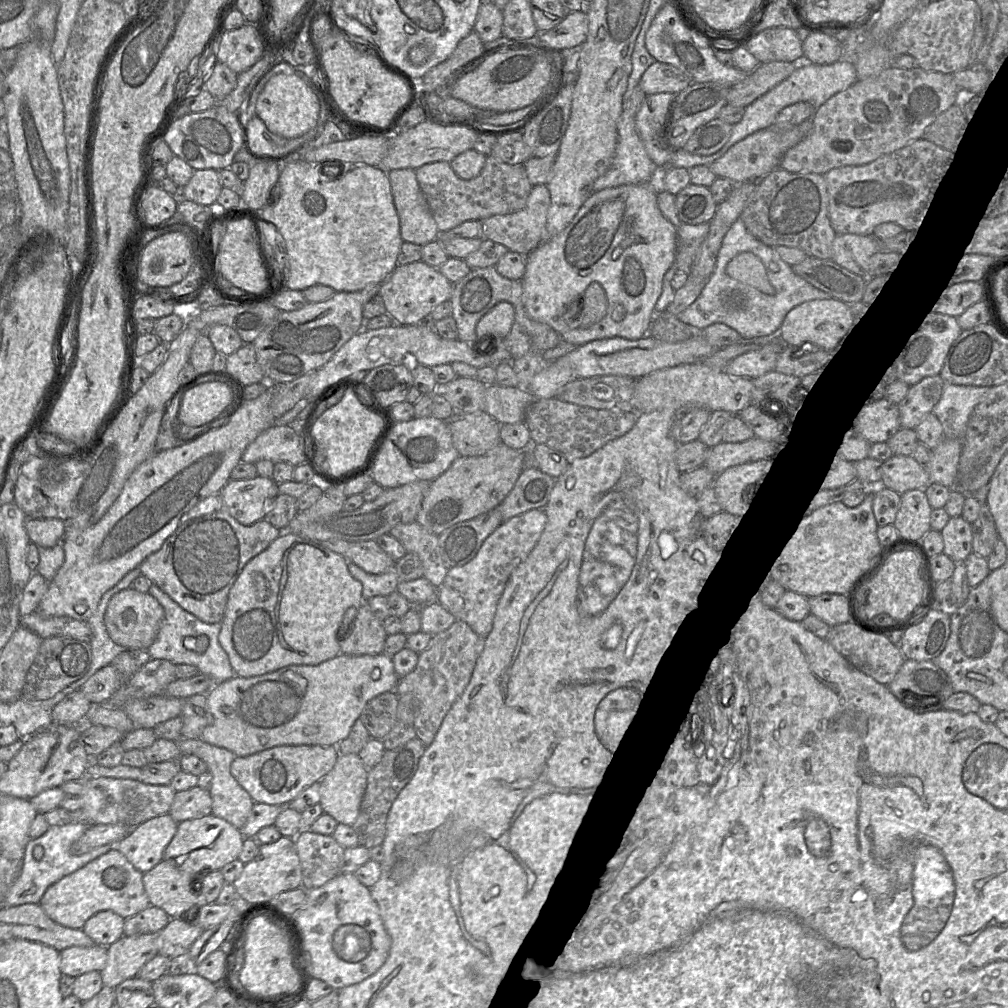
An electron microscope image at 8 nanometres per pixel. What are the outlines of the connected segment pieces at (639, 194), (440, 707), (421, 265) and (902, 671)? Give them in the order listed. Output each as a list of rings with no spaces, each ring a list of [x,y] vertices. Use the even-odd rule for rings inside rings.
[[[651,182],[627,184],[592,193],[562,232],[525,256],[526,268],[520,281],[528,315],[536,321],[548,324],[563,341],[576,346],[605,338],[638,340],[646,336],[655,313],[654,305],[662,291],[664,274],[674,264],[676,251],[676,228],[661,213],[657,195]],[[594,282],[599,283],[605,291],[606,314],[589,328],[572,328],[571,324],[579,321],[582,314],[584,292]]]
[[[461,620],[432,636],[428,646],[418,654],[418,662],[411,672],[400,678],[394,691],[398,695],[411,693],[418,700],[414,717],[416,737],[427,747],[434,739],[443,718],[468,684],[485,638],[475,633]]]
[[[422,260],[397,265],[391,275],[381,284],[379,295],[384,301],[386,313],[399,325],[415,325],[429,317],[432,310],[449,301],[453,284],[438,270]]]
[[[905,659],[894,679],[887,685],[906,707],[916,711],[937,711],[953,693],[951,681],[946,673],[932,660]]]

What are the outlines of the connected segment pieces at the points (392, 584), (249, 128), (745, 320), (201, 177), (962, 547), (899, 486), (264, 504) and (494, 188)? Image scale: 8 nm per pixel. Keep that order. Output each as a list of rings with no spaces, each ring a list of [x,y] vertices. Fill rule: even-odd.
[[[349,561],[348,570],[355,579],[362,583],[364,602],[375,596],[387,597],[397,590],[399,580],[394,570],[389,570],[381,574],[371,574]]]
[[[252,117],[245,128],[245,145],[253,154],[277,157],[298,149],[307,149],[304,137],[284,138],[269,131],[258,117]]]
[[[738,218],[731,225],[722,240],[721,247],[716,258],[715,269],[702,289],[700,295],[690,306],[676,316],[679,320],[692,327],[694,331],[701,331],[713,323],[723,323],[736,330],[741,337],[755,338],[766,335],[777,335],[786,314],[797,305],[800,305],[806,301],[828,299],[830,297],[831,296],[826,292],[819,290],[802,277],[795,274],[792,270],[792,266],[781,260],[779,255],[774,251],[773,247],[764,244],[759,239],[754,237],[747,230],[744,222]],[[742,252],[752,252],[762,261],[766,270],[768,281],[774,288],[773,294],[766,294],[756,287],[734,279],[728,275],[726,272],[728,263],[736,255]]]
[[[200,169],[194,170],[192,177],[183,187],[183,194],[186,200],[209,206],[216,202],[221,189],[217,170]]]
[[[962,516],[950,517],[940,533],[944,542],[943,553],[954,562],[964,561],[972,552],[971,523]]]
[[[893,455],[882,463],[881,485],[899,494],[925,489],[930,483],[927,470],[912,456]]]
[[[256,476],[229,480],[218,495],[222,509],[240,524],[249,526],[264,518],[268,506],[278,494],[278,484],[272,478]]]
[[[492,155],[487,156],[480,175],[471,180],[459,178],[445,161],[422,165],[415,169],[415,174],[439,231],[450,230],[470,220],[517,212],[525,207],[533,187],[523,164],[509,165]]]

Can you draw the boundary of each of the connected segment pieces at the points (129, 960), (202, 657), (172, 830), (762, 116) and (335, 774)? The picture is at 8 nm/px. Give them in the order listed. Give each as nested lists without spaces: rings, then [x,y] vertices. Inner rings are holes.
[[[159,933],[123,935],[116,942],[107,946],[107,961],[100,971],[103,985],[116,988],[123,981],[137,976],[138,971],[159,953],[158,936]]]
[[[151,584],[148,593],[157,599],[164,609],[164,619],[155,641],[146,650],[150,659],[164,659],[175,665],[189,664],[198,668],[199,672],[209,676],[213,685],[233,678],[233,670],[227,653],[218,641],[221,622],[207,624],[185,611],[169,595],[155,584]]]
[[[169,813],[159,815],[131,829],[113,848],[118,849],[140,872],[145,873],[163,859],[163,853],[177,831],[176,822]]]
[[[805,59],[796,65],[795,70],[785,80],[746,106],[741,121],[733,125],[729,140],[720,150],[711,155],[704,156],[689,153],[681,148],[673,152],[669,167],[691,169],[700,165],[709,166],[715,160],[723,156],[739,141],[759,130],[766,129],[774,125],[776,116],[786,106],[797,102],[808,102],[817,109],[832,96],[846,90],[857,81],[858,77],[856,68],[852,62],[838,60],[832,64],[814,64]]]
[[[339,754],[333,768],[319,781],[323,811],[338,823],[352,825],[359,814],[367,774],[358,754]]]

